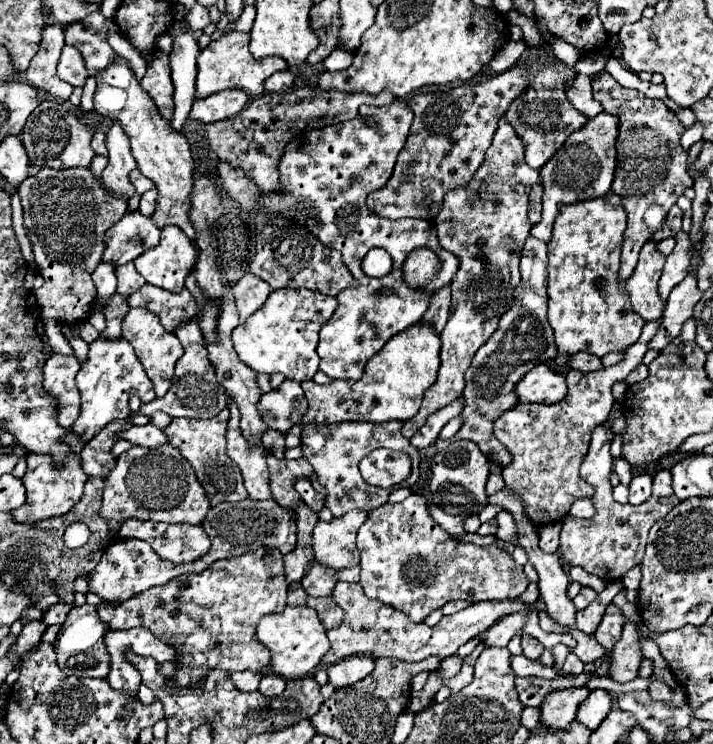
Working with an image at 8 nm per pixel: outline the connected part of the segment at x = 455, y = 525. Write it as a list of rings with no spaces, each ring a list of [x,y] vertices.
[[[429,505],[429,513],[435,519],[435,523],[441,525],[447,533],[451,533],[451,535],[465,535],[467,533],[463,527],[463,517],[451,517],[447,513],[441,513],[441,509],[435,505]]]

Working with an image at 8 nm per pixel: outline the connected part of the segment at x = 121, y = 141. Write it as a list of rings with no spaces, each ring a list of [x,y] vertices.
[[[113,121],[107,131],[107,149],[109,149],[109,163],[103,169],[101,181],[107,185],[107,191],[115,195],[131,197],[135,187],[129,181],[129,171],[135,169],[135,159],[131,157],[129,137],[119,121]]]

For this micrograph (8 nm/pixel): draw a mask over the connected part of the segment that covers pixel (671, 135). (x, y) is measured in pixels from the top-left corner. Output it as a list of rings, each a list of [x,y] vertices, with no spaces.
[[[601,71],[593,77],[593,97],[603,105],[607,113],[619,117],[619,133],[615,141],[617,169],[611,191],[621,197],[623,209],[627,213],[627,229],[619,269],[619,277],[627,281],[637,265],[641,247],[659,229],[683,191],[691,187],[691,177],[687,173],[689,151],[679,143],[685,127],[661,99],[649,99],[643,93],[633,93],[631,89],[621,87],[607,71]]]

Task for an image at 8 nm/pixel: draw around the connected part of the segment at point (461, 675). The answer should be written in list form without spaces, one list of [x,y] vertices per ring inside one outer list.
[[[481,641],[481,643],[473,649],[473,653],[463,659],[461,671],[459,671],[453,679],[449,679],[449,687],[451,687],[453,693],[459,693],[463,687],[467,687],[467,685],[471,683],[471,679],[473,679],[473,665],[475,665],[475,661],[477,661],[477,657],[481,655],[483,649],[487,649],[487,643],[485,643],[485,641]]]

